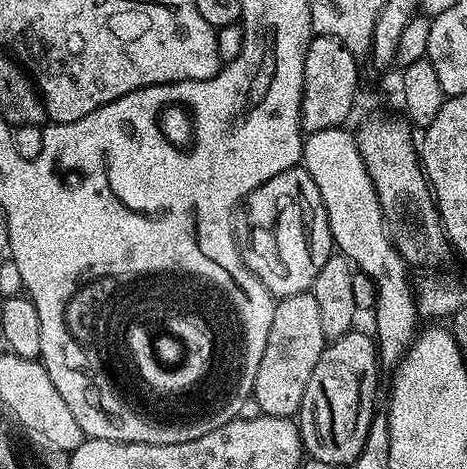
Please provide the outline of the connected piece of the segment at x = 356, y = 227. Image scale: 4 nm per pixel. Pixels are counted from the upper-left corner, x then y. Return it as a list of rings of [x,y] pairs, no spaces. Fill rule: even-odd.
[[[347,128],[327,129],[326,131],[314,131],[304,138],[304,156],[302,167],[314,179],[318,191],[322,195],[322,203],[326,207],[328,226],[332,232],[332,244],[343,256],[352,262],[359,272],[370,275],[370,279],[376,284],[376,333],[374,340],[378,350],[378,361],[381,366],[389,365],[395,367],[411,347],[412,342],[418,336],[416,321],[416,298],[414,296],[414,285],[408,282],[409,266],[405,259],[395,247],[392,240],[388,238],[388,227],[384,223],[382,207],[378,203],[378,195],[374,191],[374,183],[366,171],[366,163],[362,163],[362,155],[356,146],[355,136],[347,133]]]

